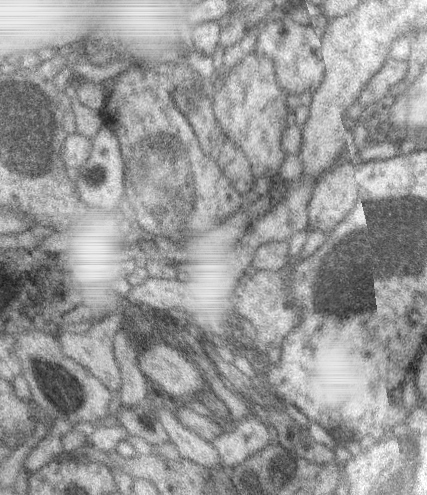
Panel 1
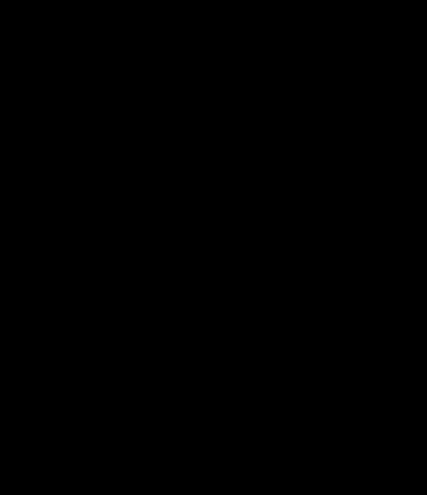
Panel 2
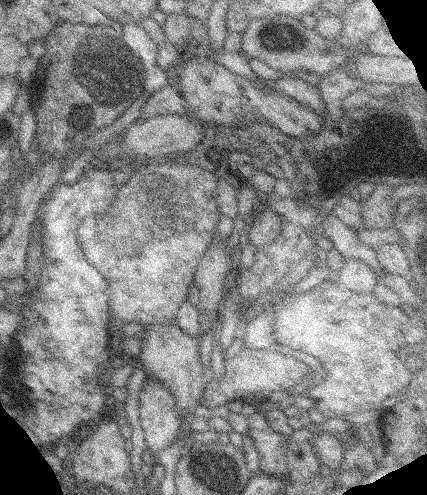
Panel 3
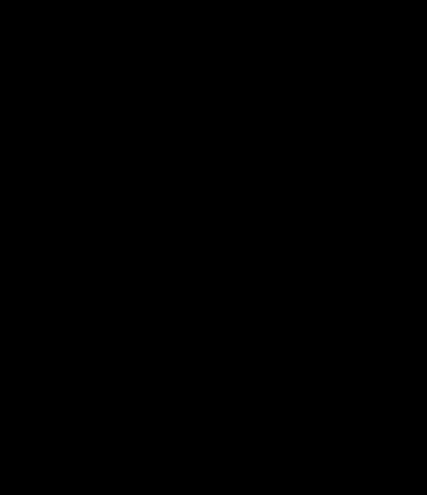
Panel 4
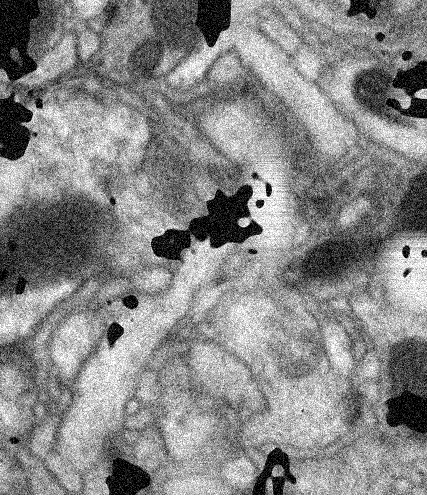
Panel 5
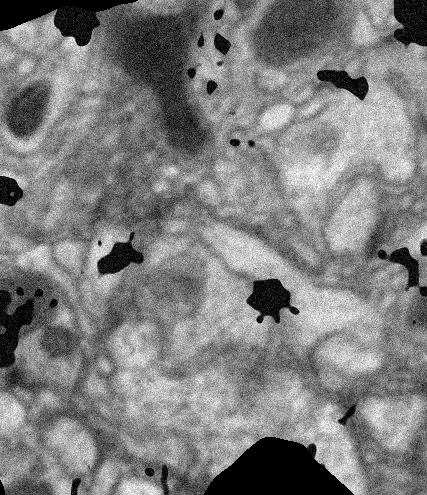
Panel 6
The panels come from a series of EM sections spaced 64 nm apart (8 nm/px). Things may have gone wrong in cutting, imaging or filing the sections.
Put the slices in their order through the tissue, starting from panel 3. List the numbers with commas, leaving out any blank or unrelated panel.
3, 6, 5, 1

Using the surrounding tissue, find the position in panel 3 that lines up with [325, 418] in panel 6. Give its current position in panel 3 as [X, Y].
[86, 399]

